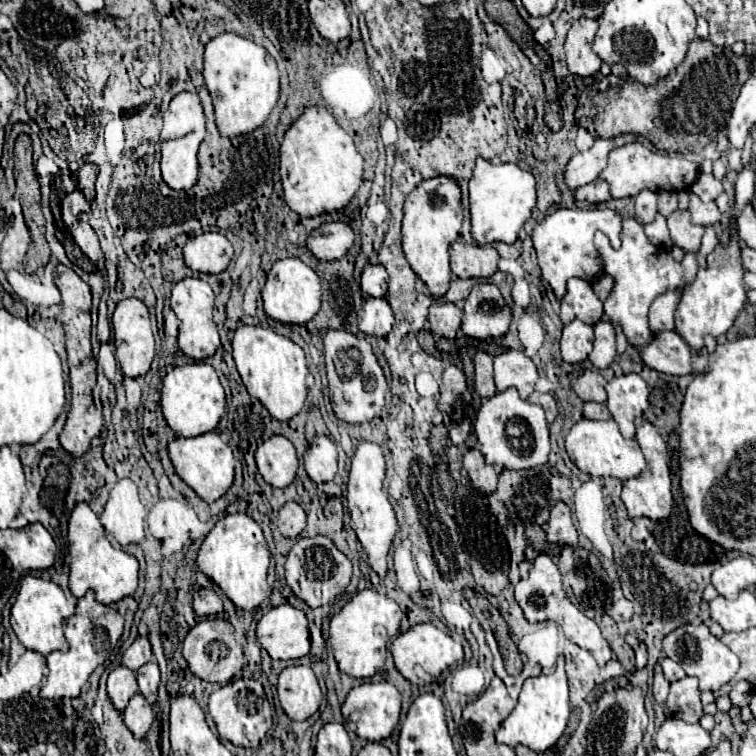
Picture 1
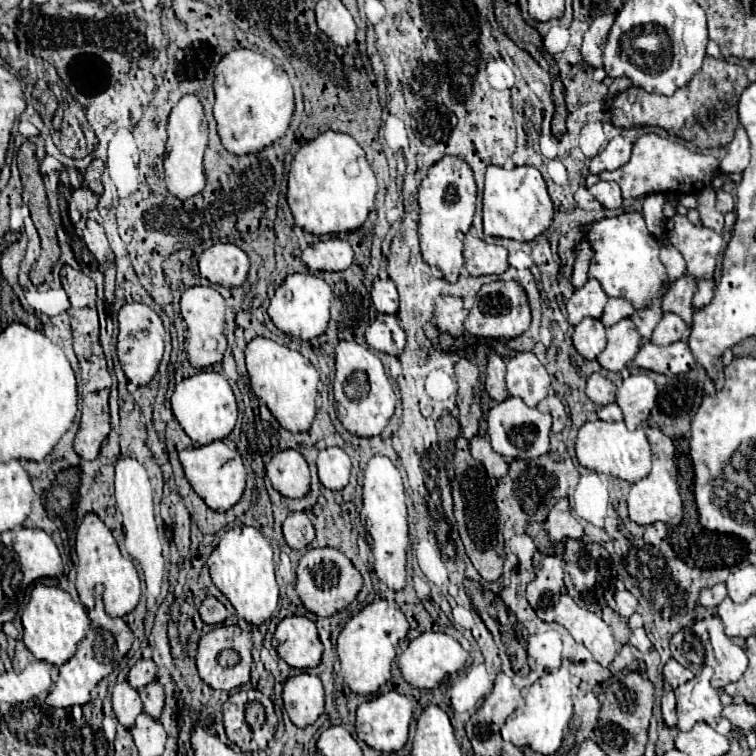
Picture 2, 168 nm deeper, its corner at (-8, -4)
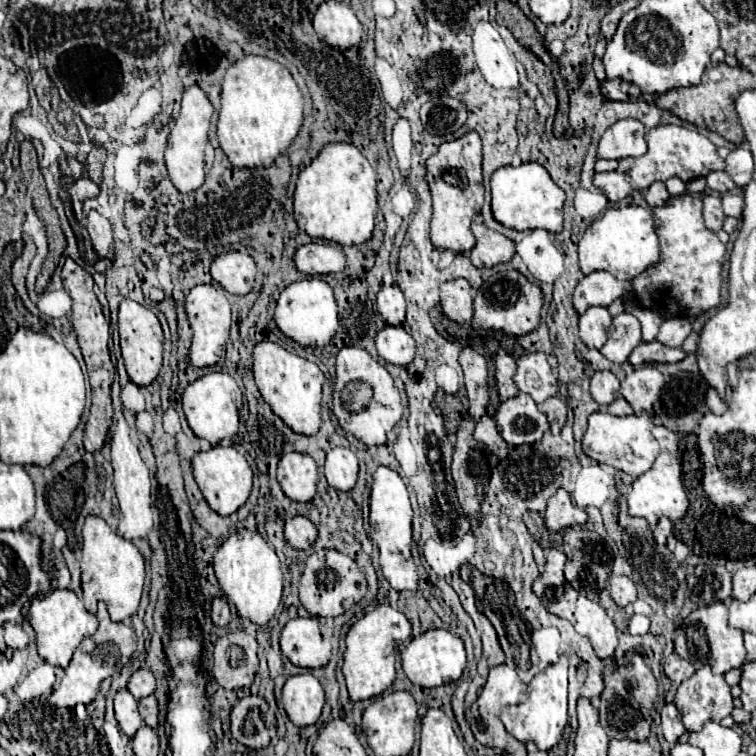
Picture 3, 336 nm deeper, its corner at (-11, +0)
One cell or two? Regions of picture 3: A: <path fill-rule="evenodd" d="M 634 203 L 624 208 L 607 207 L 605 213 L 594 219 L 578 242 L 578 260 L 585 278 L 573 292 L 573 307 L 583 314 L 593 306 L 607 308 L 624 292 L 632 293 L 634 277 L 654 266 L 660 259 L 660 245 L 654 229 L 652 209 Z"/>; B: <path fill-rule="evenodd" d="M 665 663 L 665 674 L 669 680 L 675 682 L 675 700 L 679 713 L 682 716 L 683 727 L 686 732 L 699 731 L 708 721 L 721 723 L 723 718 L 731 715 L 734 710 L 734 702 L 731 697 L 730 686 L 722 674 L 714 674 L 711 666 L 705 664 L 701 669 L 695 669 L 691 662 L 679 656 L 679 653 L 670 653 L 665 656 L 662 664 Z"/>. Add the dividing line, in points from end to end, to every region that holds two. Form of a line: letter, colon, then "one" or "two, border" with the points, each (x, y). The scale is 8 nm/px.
A: two, border (585, 276), (593, 271), (603, 270), (609, 271), (619, 280), (631, 279)
B: two, border (696, 669), (687, 679), (684, 679), (675, 686)

